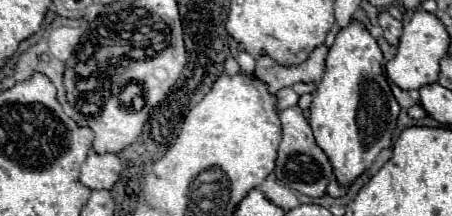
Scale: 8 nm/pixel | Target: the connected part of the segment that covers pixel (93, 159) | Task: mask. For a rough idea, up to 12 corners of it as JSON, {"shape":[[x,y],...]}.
{"shape":[[90,153],[80,181],[88,189],[112,189],[122,161],[116,153]]}

